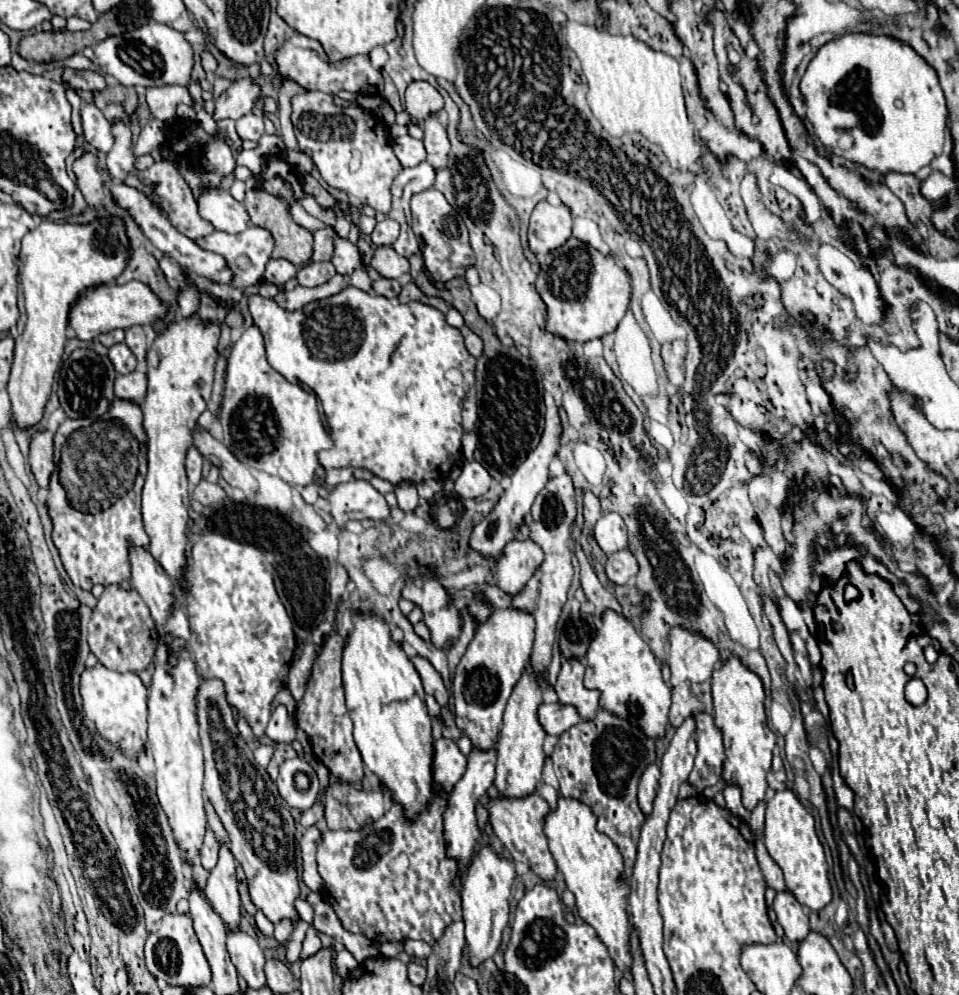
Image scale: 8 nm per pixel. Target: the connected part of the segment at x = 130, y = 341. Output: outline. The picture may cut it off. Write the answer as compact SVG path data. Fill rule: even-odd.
M133 325L133 327L125 329L125 343L135 353L137 361L139 361L139 369L143 369L145 353L147 353L147 341L145 341L143 327L141 325Z

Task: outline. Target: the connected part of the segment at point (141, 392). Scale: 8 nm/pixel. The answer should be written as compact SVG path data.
M141 371L119 375L115 381L115 397L141 405L147 391L147 377Z

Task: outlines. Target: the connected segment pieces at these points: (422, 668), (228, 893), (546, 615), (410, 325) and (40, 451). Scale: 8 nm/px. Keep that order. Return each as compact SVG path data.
M417 655L415 659L411 659L411 661L413 661L413 665L415 665L415 669L417 669L417 673L419 673L421 681L423 681L425 693L433 695L439 705L447 705L447 701L449 701L449 691L445 689L443 679L441 679L441 675L433 669L433 665L431 665L427 659L419 657L419 655Z
M205 801L205 813L207 813L207 825L213 831L215 839L219 841L219 859L217 865L211 869L211 875L205 885L205 893L215 907L215 911L223 917L225 925L229 929L239 929L241 919L241 901L237 893L237 879L235 879L235 857L229 849L229 835L219 821L211 801Z
M561 473L551 477L545 487L539 491L533 507L531 507L531 523L529 523L529 539L541 545L545 551L545 559L535 575L529 579L525 589L513 599L513 607L527 609L533 613L537 621L535 629L535 645L531 653L531 667L535 673L545 673L551 661L551 645L556 641L557 619L561 609L567 601L567 591L573 579L573 565L571 565L571 531L577 519L577 503L575 503L575 487L569 473Z
M353 285L345 287L343 291L339 291L337 295L331 295L327 299L319 299L319 301L311 301L301 309L295 311L287 311L283 307L279 307L273 299L261 297L261 295L249 295L249 313L255 321L255 325L261 329L263 337L265 337L265 347L267 347L267 361L269 365L279 371L287 381L299 381L303 385L307 385L309 389L315 391L315 395L319 397L321 405L323 405L323 413L329 425L329 437L333 441L333 447L327 451L319 451L319 463L325 469L335 469L335 467L363 467L369 469L373 475L387 479L389 483L397 485L401 481L411 481L411 483L421 483L427 479L435 479L441 481L447 477L447 473L453 467L453 461L457 461L461 457L461 435L463 435L463 427L461 427L461 403L465 399L466 390L464 385L473 385L475 383L475 367L476 359L469 355L469 351L465 349L463 343L463 335L447 325L445 315L431 307L431 305L423 305L419 301L409 301L409 303L397 303L391 301L387 297L381 295L371 295L365 293Z
M41 431L41 433L33 435L29 463L31 463L31 471L33 471L39 487L47 489L51 473L55 469L55 461L53 461L53 433L51 431Z

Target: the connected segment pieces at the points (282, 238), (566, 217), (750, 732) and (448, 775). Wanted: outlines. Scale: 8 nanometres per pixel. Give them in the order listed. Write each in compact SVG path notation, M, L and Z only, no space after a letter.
M255 187L255 189L247 191L243 205L245 205L245 209L249 211L249 217L251 217L251 221L253 221L255 225L265 227L265 229L271 231L271 235L273 235L273 239L275 239L275 249L273 249L273 257L275 257L275 259L279 259L279 257L281 257L281 259L287 259L287 261L291 261L295 267L301 267L303 263L307 263L307 261L311 259L311 255L313 255L313 233L307 231L307 229L303 229L303 227L299 227L299 225L291 219L289 209L287 209L287 205L285 205L281 199L269 195L265 189Z
M539 201L531 213L529 247L533 253L549 253L571 237L571 211L567 205Z
M731 655L727 661L719 665L719 669L711 675L711 689L713 689L713 703L715 703L715 723L723 731L723 743L727 761L723 765L723 779L719 785L708 787L703 796L712 799L715 794L722 792L727 783L735 783L743 791L743 805L753 811L753 807L765 799L767 781L765 773L771 769L771 753L775 747L775 733L767 727L765 717L765 691L761 677L747 669L743 661Z
M437 739L433 745L433 789L437 793L451 793L459 777L463 777L463 769L467 765L465 755L459 751L455 741Z

